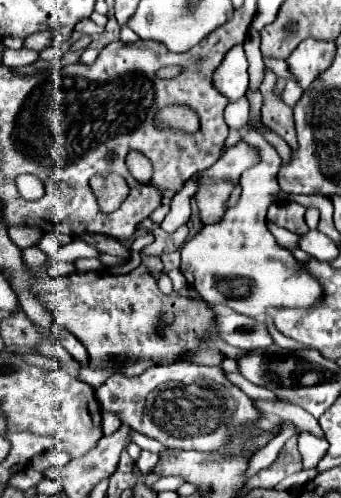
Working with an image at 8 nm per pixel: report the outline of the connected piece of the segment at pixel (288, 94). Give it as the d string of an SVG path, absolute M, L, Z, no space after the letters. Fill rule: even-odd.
M287 80L287 86L285 86L285 90L283 90L283 100L285 100L291 108L299 102L301 94L303 94L301 86L299 86L295 80Z

